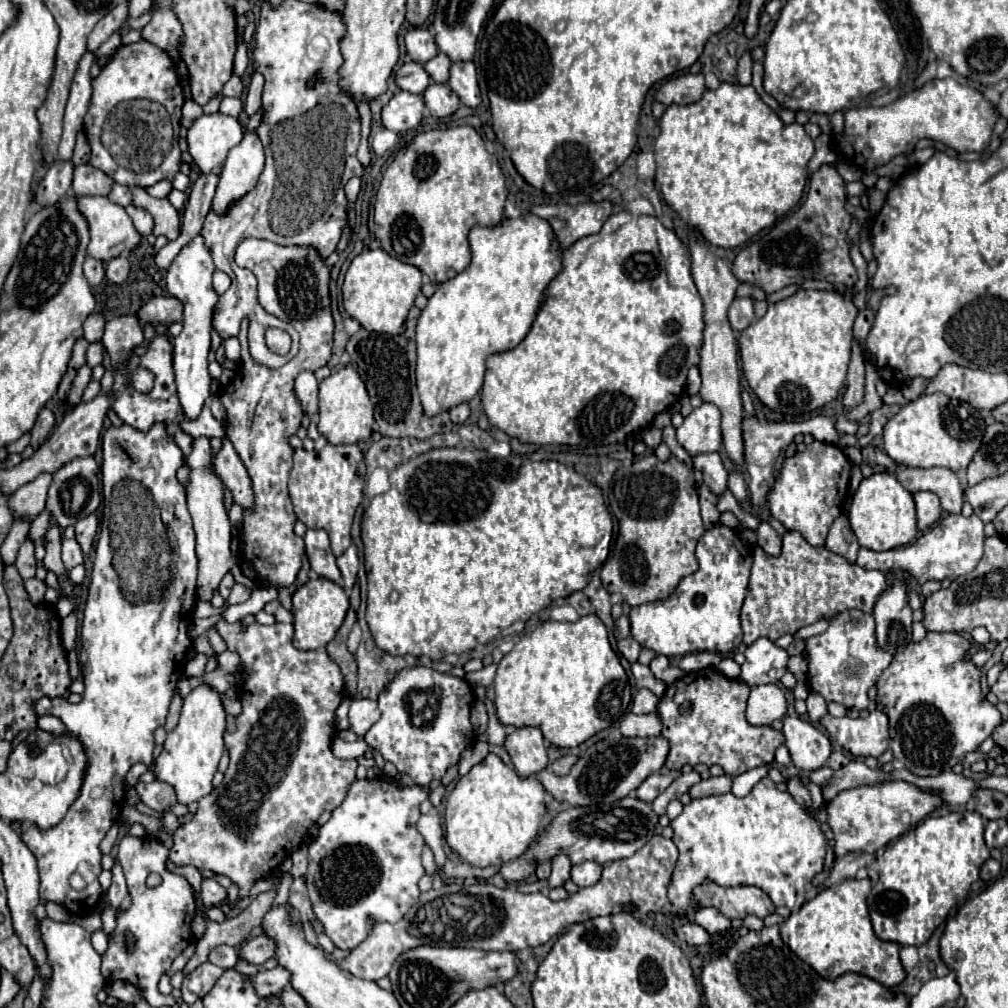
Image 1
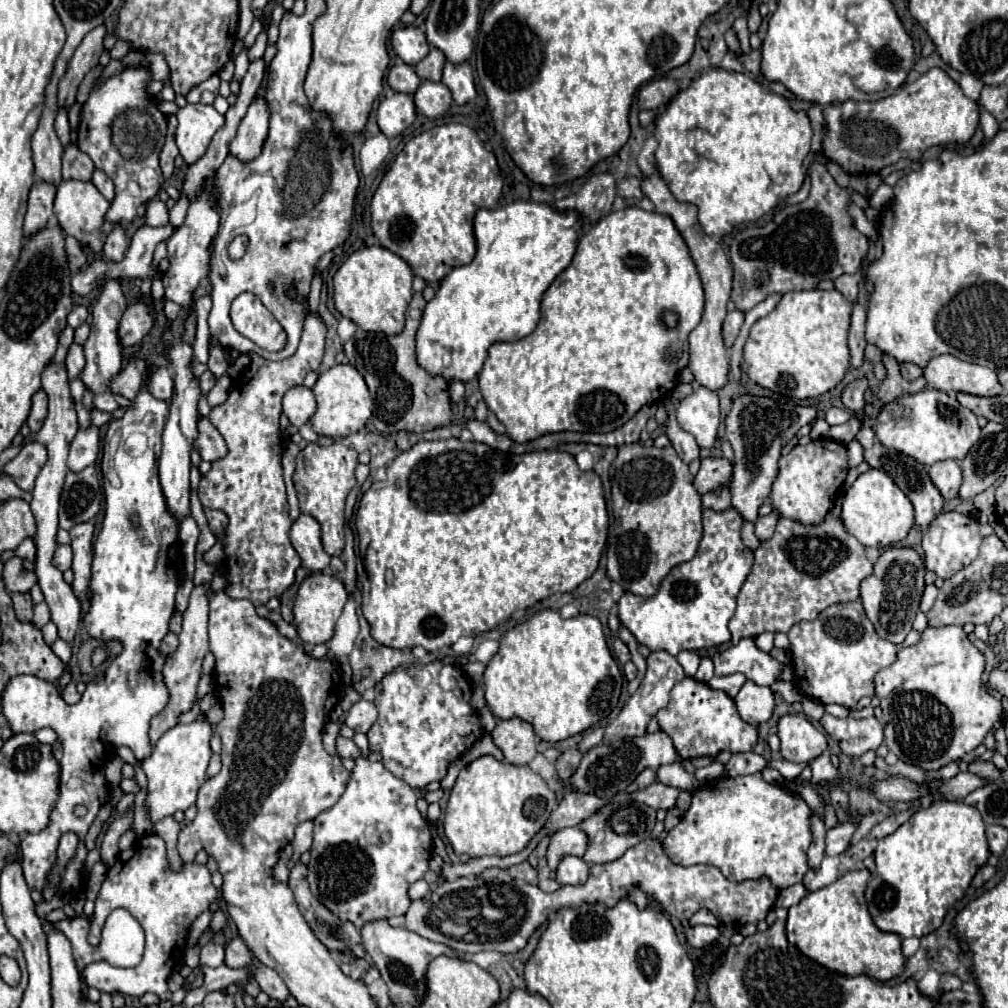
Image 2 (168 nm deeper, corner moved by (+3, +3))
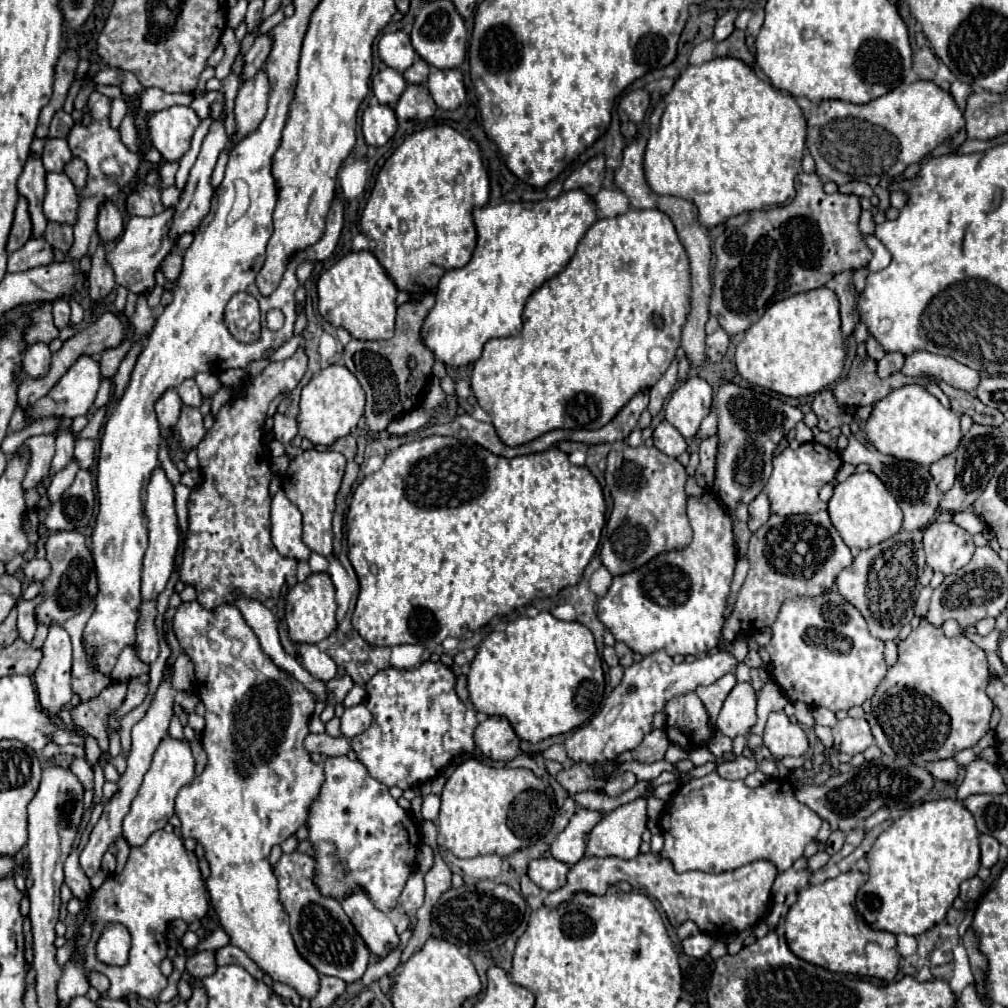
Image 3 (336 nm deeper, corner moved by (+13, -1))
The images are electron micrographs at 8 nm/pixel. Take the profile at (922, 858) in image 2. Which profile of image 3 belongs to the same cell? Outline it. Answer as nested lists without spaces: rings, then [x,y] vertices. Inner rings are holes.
[[[927,801],[883,831],[867,853],[869,881],[857,891],[857,911],[879,931],[917,937],[937,925],[955,897],[961,881],[973,877],[981,865],[979,833],[973,815],[959,801]]]

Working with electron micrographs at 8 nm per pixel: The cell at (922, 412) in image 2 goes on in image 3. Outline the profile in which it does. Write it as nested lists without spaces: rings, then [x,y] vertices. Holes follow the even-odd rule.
[[[905,385],[875,403],[865,425],[865,433],[877,451],[919,465],[931,465],[951,455],[963,439],[959,415],[953,409],[943,407],[941,401],[921,385]]]

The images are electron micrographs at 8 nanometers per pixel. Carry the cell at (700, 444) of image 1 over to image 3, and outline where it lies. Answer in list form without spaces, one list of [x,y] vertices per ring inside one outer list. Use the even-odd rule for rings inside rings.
[[[689,377],[669,399],[665,419],[685,437],[695,437],[701,421],[711,411],[711,387],[699,377]]]

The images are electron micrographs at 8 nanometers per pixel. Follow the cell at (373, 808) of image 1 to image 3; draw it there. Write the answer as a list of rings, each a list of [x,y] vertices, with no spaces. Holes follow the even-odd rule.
[[[329,757],[323,767],[325,783],[321,787],[319,799],[311,807],[311,815],[307,821],[309,843],[315,851],[313,883],[323,897],[331,897],[337,901],[343,901],[361,887],[379,911],[389,913],[395,907],[397,897],[401,895],[409,875],[415,871],[419,829],[411,815],[401,809],[397,801],[389,795],[389,789],[377,779],[373,779],[361,761],[349,761],[347,757]]]

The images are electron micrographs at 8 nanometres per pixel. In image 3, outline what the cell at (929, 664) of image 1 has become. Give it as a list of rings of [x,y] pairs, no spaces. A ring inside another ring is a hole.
[[[921,619],[921,625],[911,631],[907,639],[899,645],[899,659],[887,671],[885,679],[879,683],[871,703],[873,715],[883,727],[893,751],[899,757],[909,759],[915,765],[927,765],[929,761],[955,757],[959,751],[977,745],[977,741],[989,731],[989,721],[993,713],[993,703],[985,693],[985,683],[991,677],[987,667],[987,655],[981,647],[965,637],[947,639],[941,627],[933,627]]]

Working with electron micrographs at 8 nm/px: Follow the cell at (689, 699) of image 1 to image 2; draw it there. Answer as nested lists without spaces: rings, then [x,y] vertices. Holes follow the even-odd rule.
[[[685,677],[673,687],[667,707],[657,713],[657,721],[661,729],[671,735],[681,759],[693,759],[701,755],[715,757],[725,749],[731,753],[751,751],[757,741],[757,727],[739,717],[733,699],[723,691],[715,691],[709,685],[695,681],[693,677]]]

